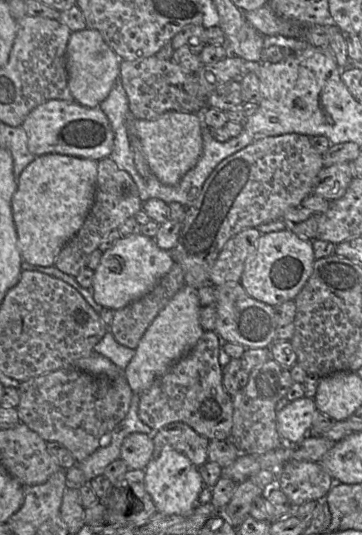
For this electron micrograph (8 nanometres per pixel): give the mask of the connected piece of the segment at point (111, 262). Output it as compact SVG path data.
M142 234L121 237L102 253L94 271L91 293L101 306L118 310L149 293L174 264L172 252L160 249L154 238Z

